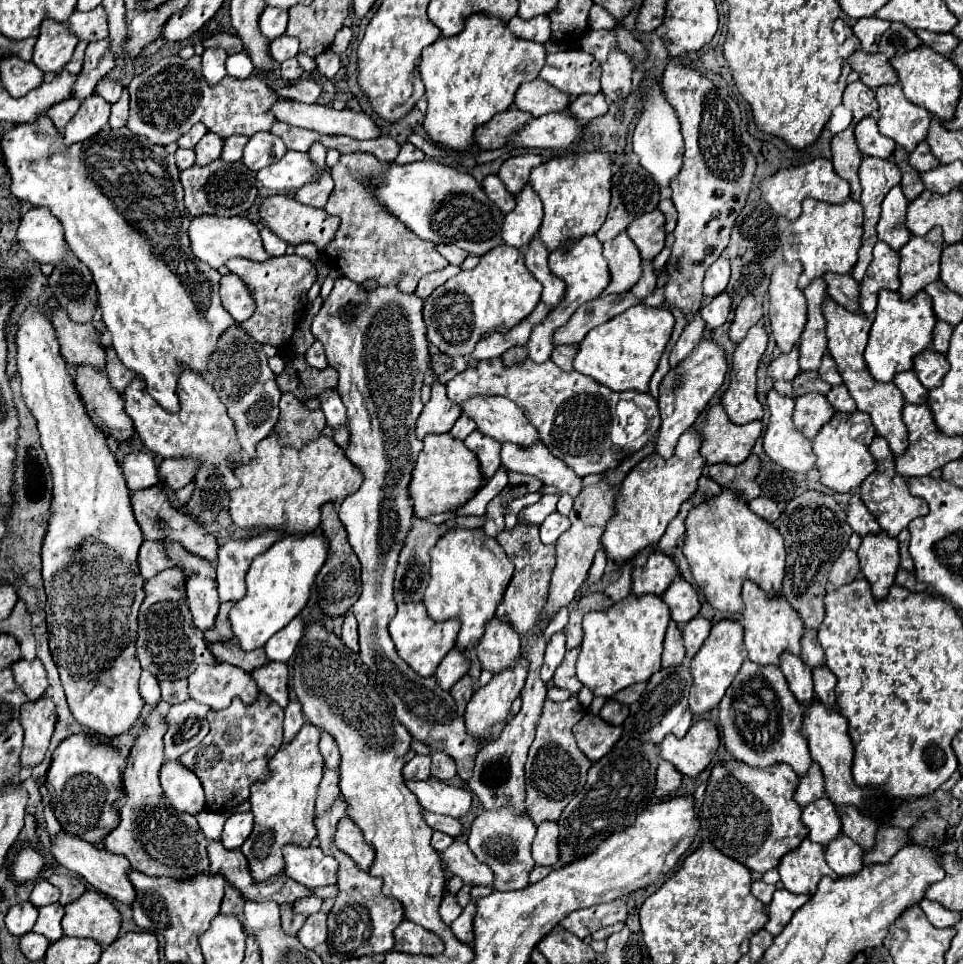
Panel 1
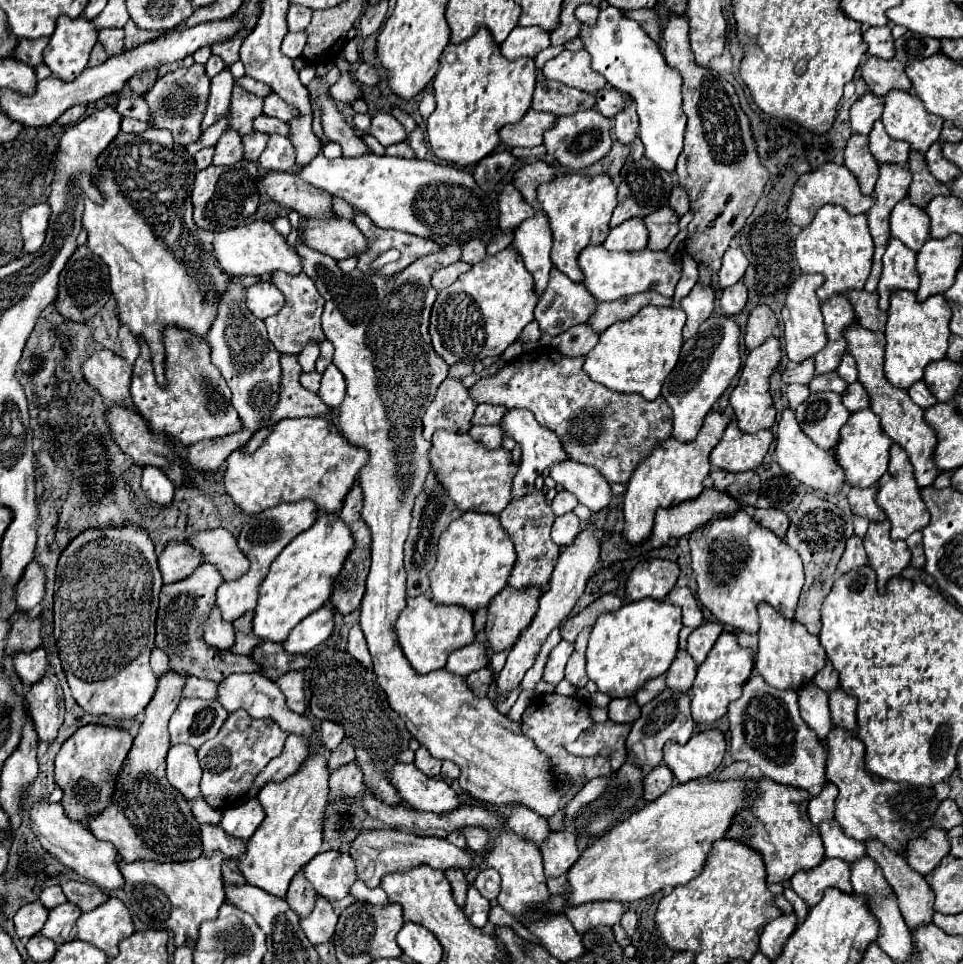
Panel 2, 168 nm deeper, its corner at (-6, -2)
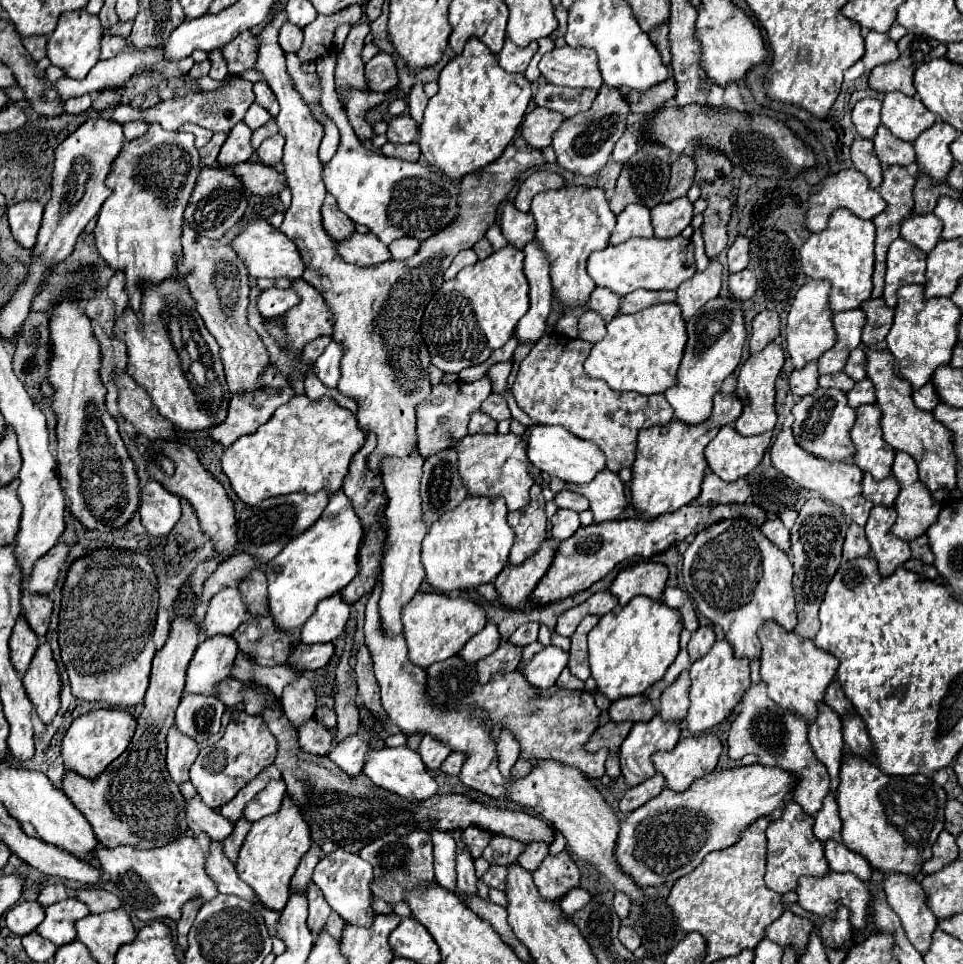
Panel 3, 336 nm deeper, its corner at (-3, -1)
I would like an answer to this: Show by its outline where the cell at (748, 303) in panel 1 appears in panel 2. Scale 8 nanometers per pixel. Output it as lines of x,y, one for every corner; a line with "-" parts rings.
760,305
750,311
746,333
744,333
744,343
748,349
756,349
764,339
772,335
776,327
776,317
768,305

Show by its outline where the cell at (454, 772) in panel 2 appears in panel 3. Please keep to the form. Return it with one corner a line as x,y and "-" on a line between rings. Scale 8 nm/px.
451,752
451,756
441,764
441,770
445,772
445,774
451,774
451,776
459,776
459,772
461,772
461,766
463,766
463,762
465,762
465,754
463,752

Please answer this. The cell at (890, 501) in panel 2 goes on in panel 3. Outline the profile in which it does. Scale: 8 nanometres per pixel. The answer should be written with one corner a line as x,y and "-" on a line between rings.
897,452
893,462
893,476
901,484
901,492
895,500
897,522
893,526
893,534
905,542
911,542
927,532
931,524
937,522
941,506
933,508
931,492
921,484
917,476
917,462
905,454

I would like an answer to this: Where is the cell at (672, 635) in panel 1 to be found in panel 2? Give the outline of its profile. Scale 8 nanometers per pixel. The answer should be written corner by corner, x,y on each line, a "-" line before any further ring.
678,649
676,661
670,665
670,669
666,673
666,685
670,689
690,691
694,677
696,677
696,669
698,669
698,665
692,661
690,653
686,649

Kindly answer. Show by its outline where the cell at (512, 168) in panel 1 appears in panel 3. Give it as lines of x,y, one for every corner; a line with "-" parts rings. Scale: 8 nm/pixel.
533,172
519,188
517,192
517,198
515,198
515,208
521,210
521,212
529,212
529,206
531,206
531,200
533,196
537,196
539,192
543,190
559,190
565,186
565,180
555,174
555,172

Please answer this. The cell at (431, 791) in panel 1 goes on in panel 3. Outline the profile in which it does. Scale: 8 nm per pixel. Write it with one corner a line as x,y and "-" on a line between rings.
385,746
381,750
373,750
363,764
363,774
369,780
373,780
373,784
377,784
379,788
395,792
397,796
407,800
425,800
437,794
437,782
427,772
421,756
407,746
397,746
397,748

